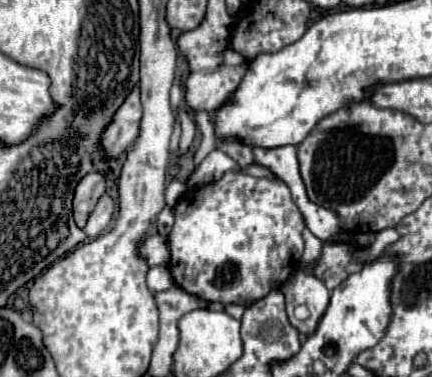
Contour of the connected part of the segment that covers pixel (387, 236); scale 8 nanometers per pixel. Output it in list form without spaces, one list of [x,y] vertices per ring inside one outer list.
[[[384,228],[384,230],[380,232],[380,236],[376,234],[376,240],[368,246],[368,250],[360,250],[360,252],[356,252],[356,258],[358,258],[358,260],[374,258],[374,256],[378,256],[386,246],[394,244],[398,238],[400,238],[400,234],[398,234],[394,228]]]

